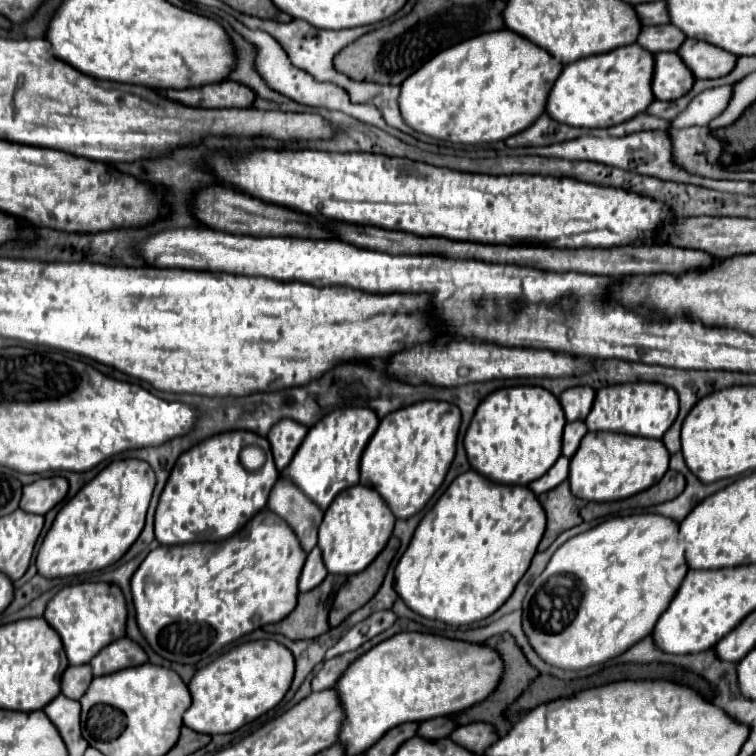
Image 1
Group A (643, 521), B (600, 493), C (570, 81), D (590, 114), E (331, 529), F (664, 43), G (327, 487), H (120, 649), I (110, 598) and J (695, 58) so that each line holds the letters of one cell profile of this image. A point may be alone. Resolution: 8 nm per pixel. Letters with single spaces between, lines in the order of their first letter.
A
B
C D
E
F
G
H
I
J

